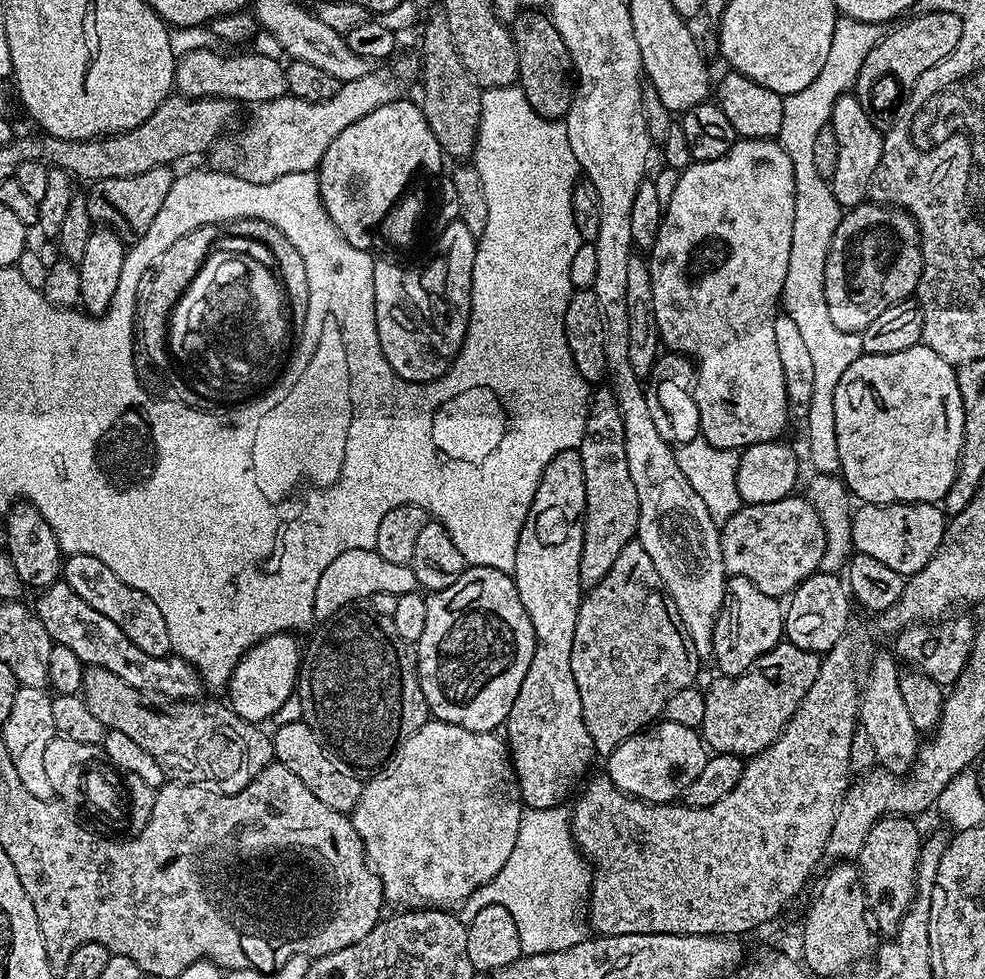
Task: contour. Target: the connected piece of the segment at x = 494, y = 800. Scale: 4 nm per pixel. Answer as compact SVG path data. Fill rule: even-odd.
M432 718L427 724L423 724L410 738L406 738L392 754L391 760L383 765L375 773L371 781L365 783L364 793L358 802L358 806L350 813L350 819L354 830L364 843L364 854L368 858L372 871L382 882L385 901L389 905L400 904L401 909L415 910L418 908L443 908L451 909L464 903L466 897L474 894L486 882L490 882L506 866L506 858L514 850L514 842L518 842L518 826L520 825L520 814L522 801L520 799L520 787L516 781L516 772L512 769L512 757L508 745L503 739L499 740L496 732L471 732L462 726L447 724L441 720Z

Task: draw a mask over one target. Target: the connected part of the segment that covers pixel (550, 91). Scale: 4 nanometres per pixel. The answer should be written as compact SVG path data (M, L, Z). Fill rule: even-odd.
M525 10L511 21L512 41L518 54L518 87L526 94L526 102L547 120L560 120L570 110L574 91L574 69L570 50L562 42L562 34L544 10Z

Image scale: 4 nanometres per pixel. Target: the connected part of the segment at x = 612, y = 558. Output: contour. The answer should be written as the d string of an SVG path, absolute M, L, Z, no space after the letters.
M600 386L591 393L586 430L578 451L586 474L580 583L585 589L590 589L606 578L610 566L614 566L618 559L618 553L631 540L637 539L638 530L638 490L634 490L634 482L630 482L630 466L626 462L626 429L622 426L618 398L614 398L611 387Z

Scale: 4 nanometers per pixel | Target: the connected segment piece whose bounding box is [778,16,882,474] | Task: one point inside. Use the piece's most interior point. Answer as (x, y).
(816, 212)

